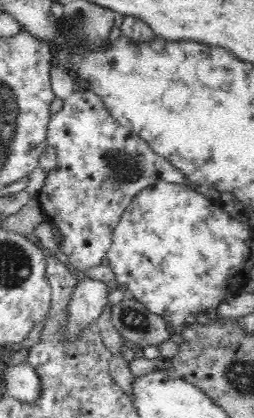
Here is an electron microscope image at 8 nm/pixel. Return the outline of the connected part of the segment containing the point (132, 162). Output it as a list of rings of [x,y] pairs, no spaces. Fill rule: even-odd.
[[[78,90],[64,100],[63,108],[53,115],[48,128],[47,145],[57,153],[58,167],[47,177],[38,197],[42,202],[45,220],[58,227],[63,234],[61,251],[68,256],[73,271],[84,272],[90,267],[101,265],[102,259],[110,250],[113,236],[122,219],[122,215],[129,208],[132,201],[144,190],[155,185],[158,181],[170,184],[181,184],[205,197],[219,200],[221,192],[210,185],[199,185],[172,165],[163,155],[156,153],[147,141],[137,133],[120,125],[98,95],[92,90]],[[106,179],[114,179],[118,189],[102,189],[102,203],[98,199],[98,189],[104,185]]]

